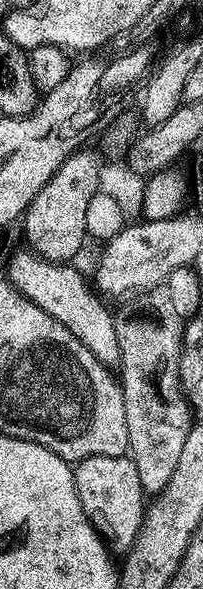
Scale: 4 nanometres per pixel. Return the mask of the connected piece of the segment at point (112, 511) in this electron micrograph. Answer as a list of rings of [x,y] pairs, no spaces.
[[[127,455],[117,457],[89,457],[74,464],[75,487],[85,513],[100,535],[109,540],[110,546],[120,553],[130,550],[141,529],[145,496],[137,465]]]

